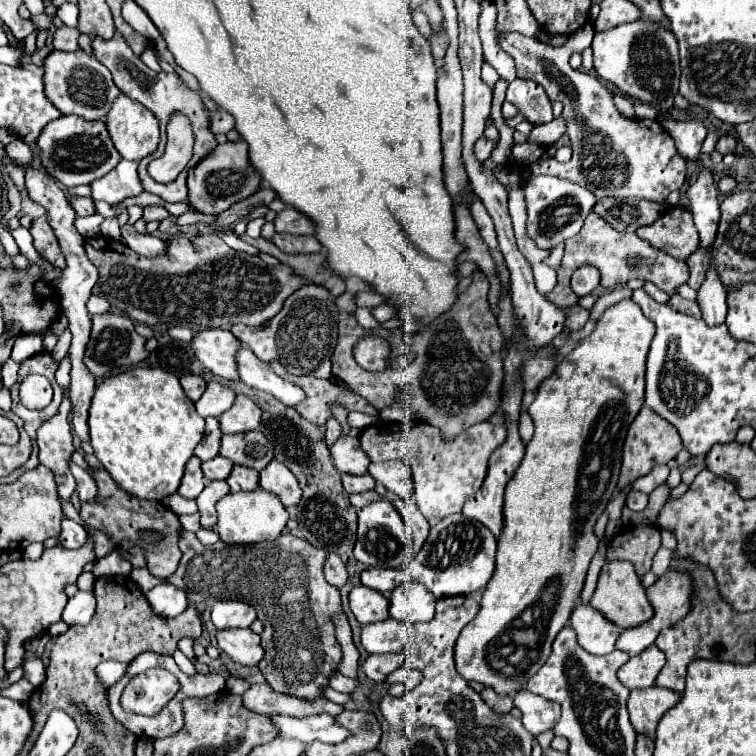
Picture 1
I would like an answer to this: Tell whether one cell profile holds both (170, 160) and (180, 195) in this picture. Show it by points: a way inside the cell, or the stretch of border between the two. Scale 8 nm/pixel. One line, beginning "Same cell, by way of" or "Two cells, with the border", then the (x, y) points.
Two cells, with the border (156, 158), (148, 164), (147, 171), (149, 177), (159, 183), (173, 182), (182, 170), (188, 168)

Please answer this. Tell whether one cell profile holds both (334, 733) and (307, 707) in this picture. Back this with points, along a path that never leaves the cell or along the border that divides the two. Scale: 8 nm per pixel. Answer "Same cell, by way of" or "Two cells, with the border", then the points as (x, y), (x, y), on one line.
Two cells, with the border (272, 717), (276, 715), (306, 717), (321, 713), (331, 714), (333, 717), (335, 717)

